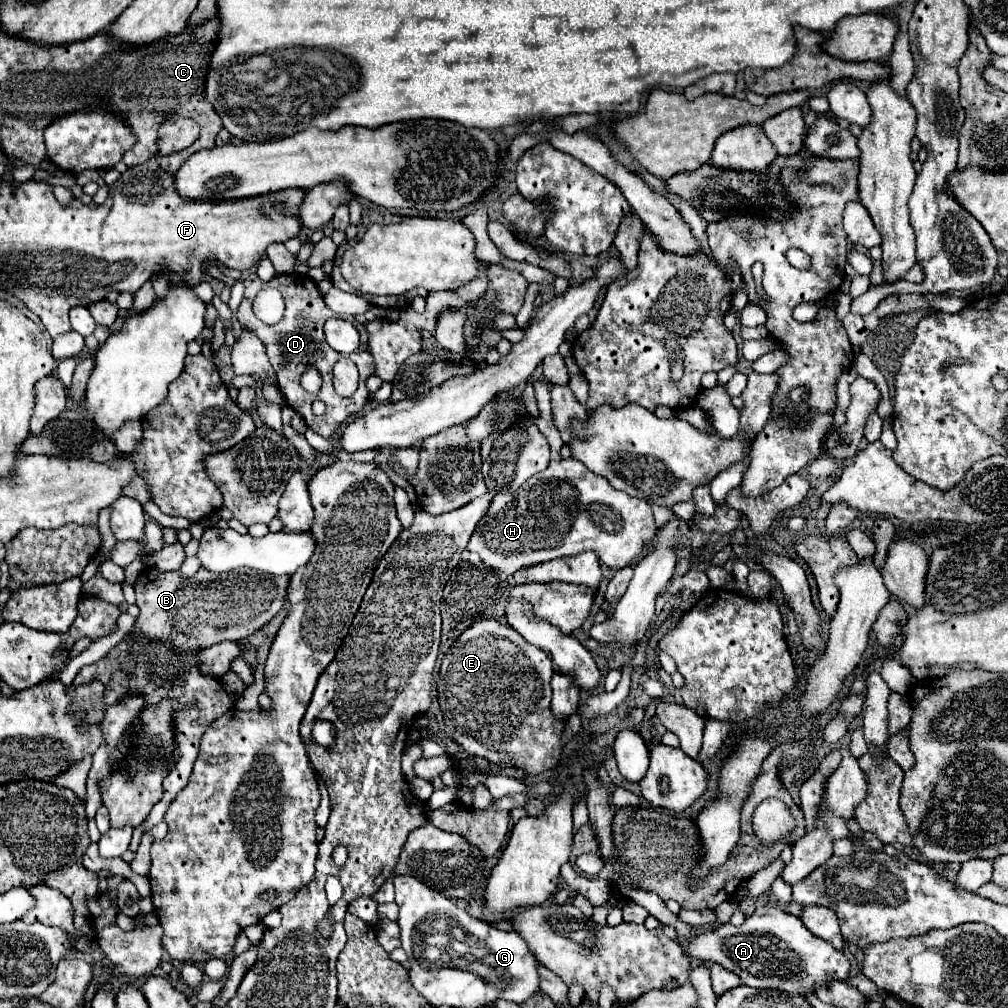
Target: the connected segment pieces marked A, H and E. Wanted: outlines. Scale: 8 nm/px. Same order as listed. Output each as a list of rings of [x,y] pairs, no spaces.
[[[758,907],[740,927],[726,923],[712,931],[698,931],[684,949],[692,959],[720,963],[754,989],[808,995],[832,981],[846,981],[850,973],[850,961],[842,951],[810,933],[798,917],[776,907]]]
[[[552,453],[548,469],[530,477],[516,493],[498,493],[494,497],[494,505],[490,505],[490,513],[486,513],[486,517],[482,517],[478,523],[478,529],[468,543],[468,551],[478,553],[488,567],[508,575],[514,575],[516,571],[536,563],[578,555],[584,551],[594,551],[604,565],[622,569],[634,563],[642,553],[644,541],[652,541],[654,537],[656,527],[652,507],[646,501],[616,491],[604,477],[588,471],[582,461],[572,457],[564,459],[560,453]]]
[[[484,619],[468,627],[442,659],[436,683],[438,703],[444,715],[444,731],[448,737],[462,745],[468,755],[482,757],[490,763],[520,767],[530,775],[554,769],[562,753],[560,739],[566,719],[558,719],[550,711],[550,679],[554,675],[554,667],[550,663],[550,657],[540,647],[528,643],[516,629],[498,619]]]

